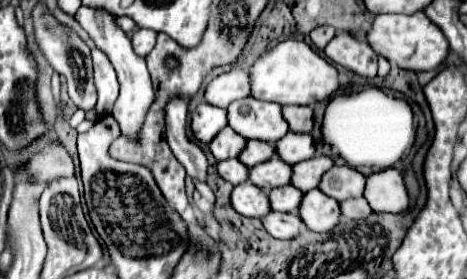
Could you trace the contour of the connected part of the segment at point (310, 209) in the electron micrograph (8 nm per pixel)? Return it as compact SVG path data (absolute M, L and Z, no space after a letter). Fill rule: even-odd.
M312 189L304 195L300 205L300 219L308 229L326 233L340 223L340 203L318 189Z

